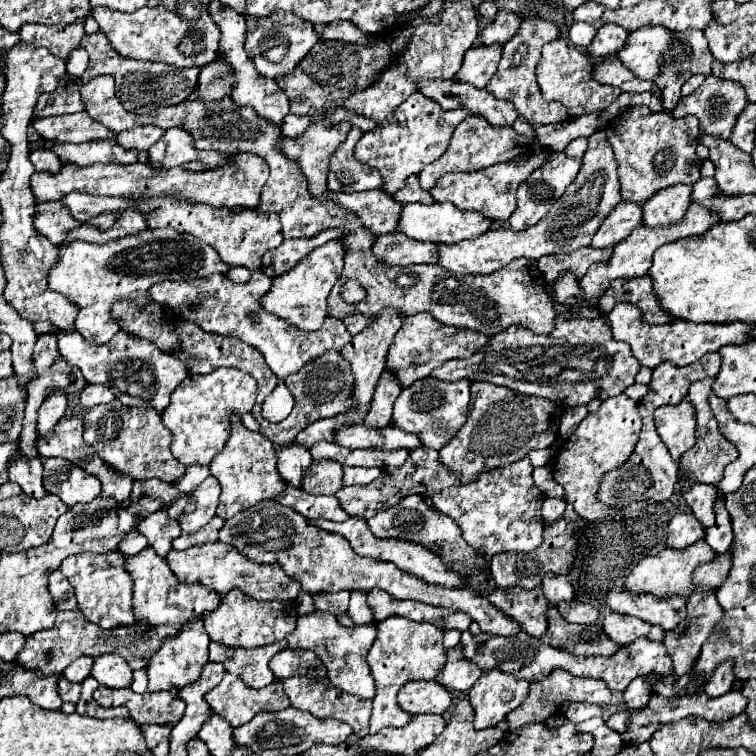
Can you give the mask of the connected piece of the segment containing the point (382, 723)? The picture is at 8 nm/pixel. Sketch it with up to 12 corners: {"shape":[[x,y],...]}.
{"shape":[[405,617],[377,623],[371,733],[403,727],[409,681],[445,667],[443,631]]}

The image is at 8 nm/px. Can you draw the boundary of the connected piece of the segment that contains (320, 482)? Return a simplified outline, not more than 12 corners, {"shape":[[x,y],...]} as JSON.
{"shape":[[331,459],[313,461],[301,489],[335,495],[343,487],[343,469]]}

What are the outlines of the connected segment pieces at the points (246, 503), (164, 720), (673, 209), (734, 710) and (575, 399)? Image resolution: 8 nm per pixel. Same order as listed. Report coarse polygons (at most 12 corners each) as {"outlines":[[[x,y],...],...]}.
{"outlines":[[[231,413],[211,461],[217,515],[233,517],[285,489],[277,451]],[[169,691],[93,693],[101,707],[125,707],[139,725],[177,725],[185,703]],[[691,185],[655,193],[643,223],[677,223],[691,203]],[[737,689],[721,697],[653,695],[645,709],[619,709],[607,727],[625,745],[667,723],[701,717],[723,723],[747,701]],[[603,317],[521,325],[439,381],[489,381],[557,405],[605,401],[639,361]]]}

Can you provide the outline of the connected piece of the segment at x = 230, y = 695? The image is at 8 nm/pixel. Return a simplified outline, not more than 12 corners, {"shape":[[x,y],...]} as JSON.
{"shape":[[231,673],[205,695],[233,727],[289,707],[279,679],[249,689]]}

